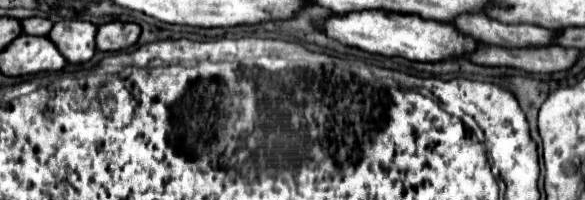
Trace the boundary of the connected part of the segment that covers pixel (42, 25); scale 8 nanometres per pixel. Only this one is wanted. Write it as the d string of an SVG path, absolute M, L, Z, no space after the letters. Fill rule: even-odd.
M28 17L22 19L20 25L26 35L48 35L48 31L52 29L52 21L44 17Z

